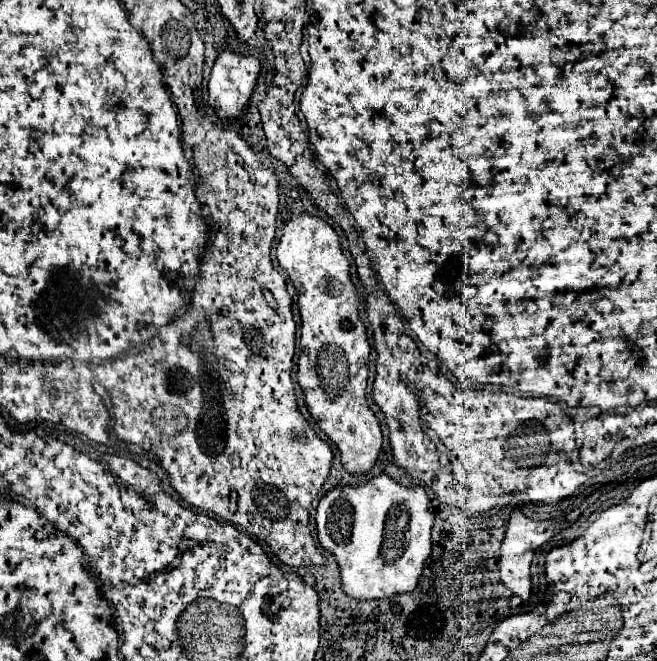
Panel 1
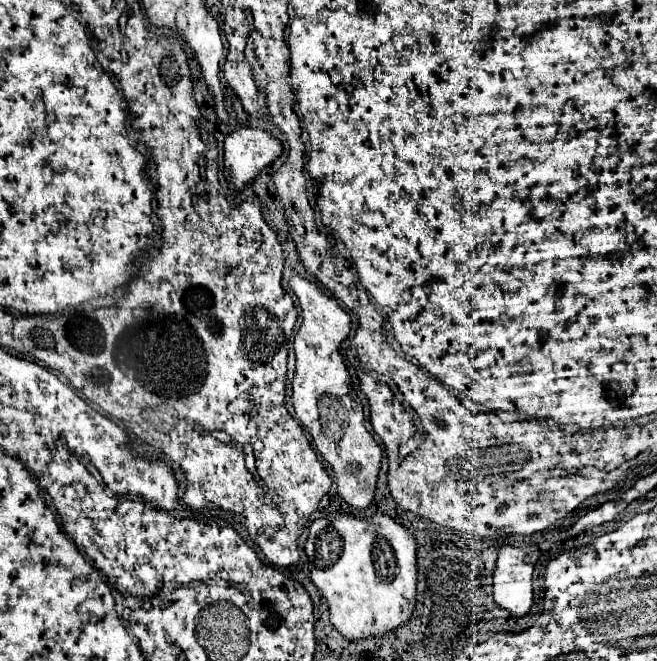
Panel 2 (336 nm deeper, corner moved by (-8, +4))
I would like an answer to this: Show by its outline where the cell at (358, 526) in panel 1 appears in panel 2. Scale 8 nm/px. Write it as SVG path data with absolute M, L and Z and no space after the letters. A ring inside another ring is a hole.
M332 513L316 519L304 551L312 563L310 581L326 599L330 621L344 639L382 637L412 617L418 573L416 539L392 517L376 513L370 519L358 519Z

